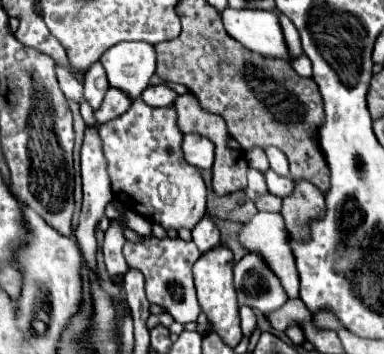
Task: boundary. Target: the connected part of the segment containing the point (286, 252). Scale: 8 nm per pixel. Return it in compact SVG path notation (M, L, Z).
M256 213L242 227L238 239L248 251L258 251L264 257L268 267L280 277L288 297L298 297L298 269L280 213Z

